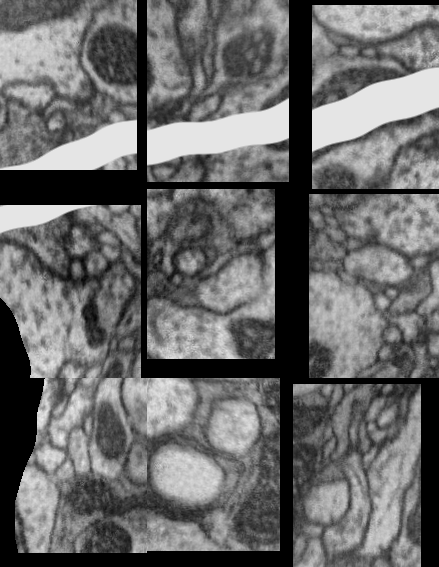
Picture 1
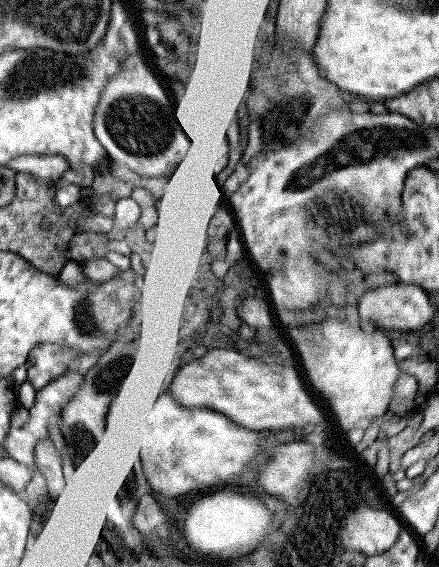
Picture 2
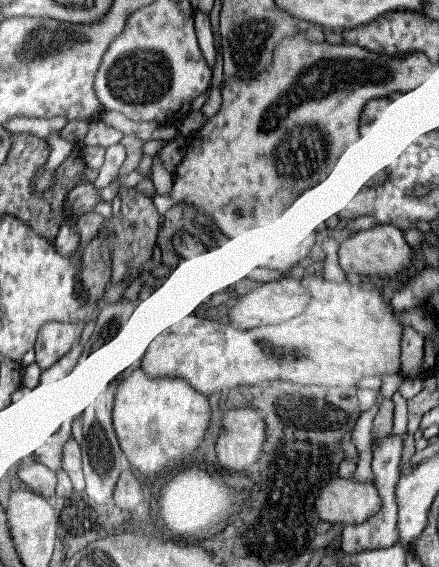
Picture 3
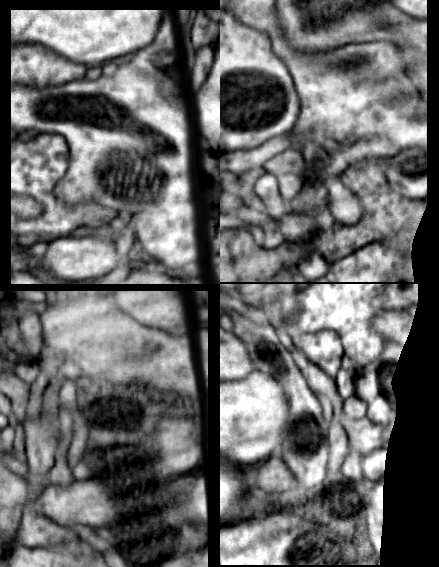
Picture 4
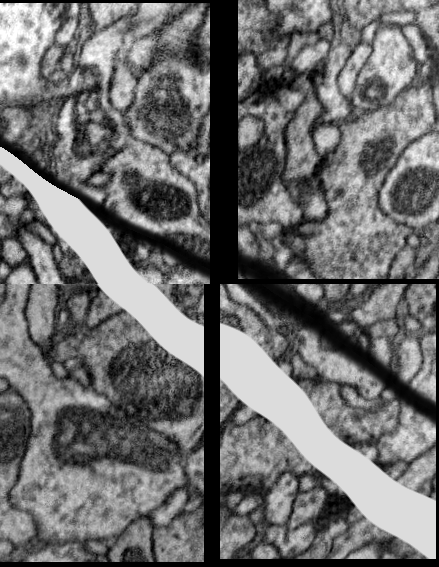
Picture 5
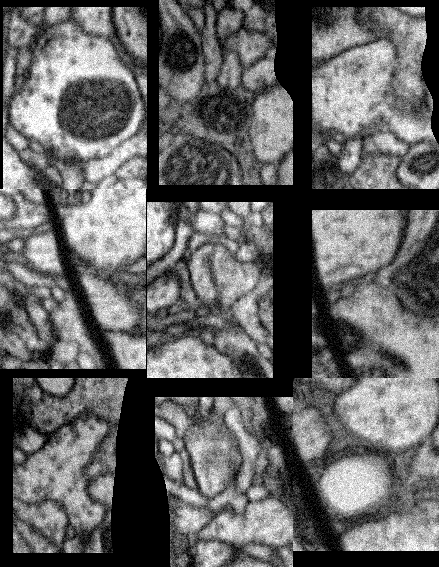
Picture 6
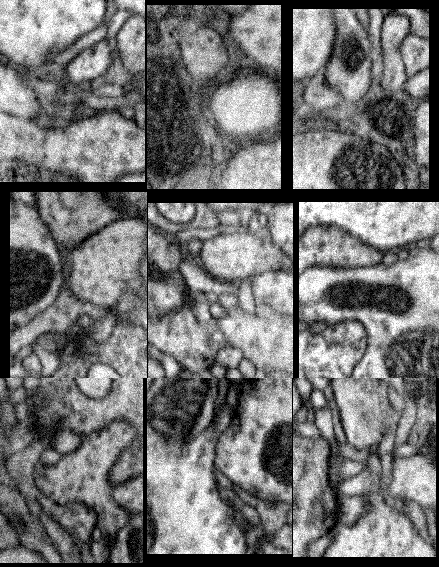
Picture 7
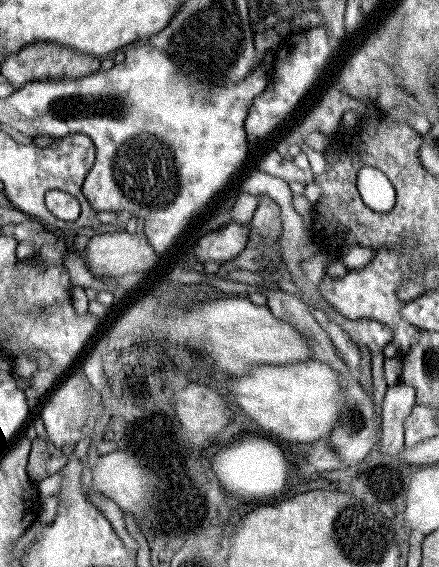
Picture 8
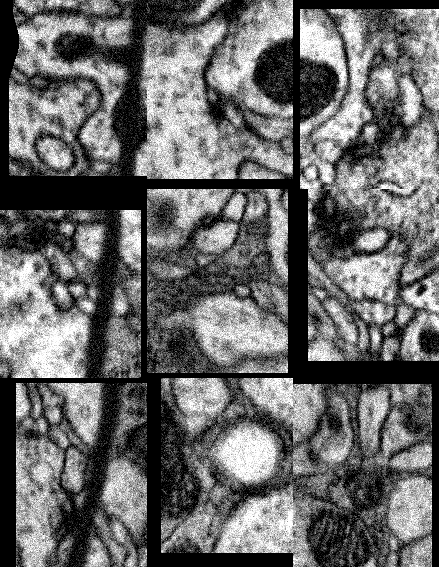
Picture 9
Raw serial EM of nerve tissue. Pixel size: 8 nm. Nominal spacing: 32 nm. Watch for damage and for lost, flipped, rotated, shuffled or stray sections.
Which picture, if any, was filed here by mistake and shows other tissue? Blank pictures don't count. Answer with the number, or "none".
5

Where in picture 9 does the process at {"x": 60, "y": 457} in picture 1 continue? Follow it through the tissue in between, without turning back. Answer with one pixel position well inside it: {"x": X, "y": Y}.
{"x": 416, "y": 458}

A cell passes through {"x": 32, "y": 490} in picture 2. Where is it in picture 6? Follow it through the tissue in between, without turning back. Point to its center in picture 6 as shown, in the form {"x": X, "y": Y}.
{"x": 229, "y": 77}

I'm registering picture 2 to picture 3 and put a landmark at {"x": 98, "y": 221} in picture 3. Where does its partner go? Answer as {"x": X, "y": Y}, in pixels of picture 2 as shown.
{"x": 113, "y": 270}

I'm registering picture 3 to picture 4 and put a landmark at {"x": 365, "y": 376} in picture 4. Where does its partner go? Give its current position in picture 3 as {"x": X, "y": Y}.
{"x": 11, "y": 369}

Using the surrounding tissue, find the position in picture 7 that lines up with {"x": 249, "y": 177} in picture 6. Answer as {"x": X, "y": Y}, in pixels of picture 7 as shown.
{"x": 408, "y": 183}

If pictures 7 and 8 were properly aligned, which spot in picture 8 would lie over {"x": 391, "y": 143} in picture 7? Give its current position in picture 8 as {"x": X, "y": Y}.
{"x": 383, "y": 508}

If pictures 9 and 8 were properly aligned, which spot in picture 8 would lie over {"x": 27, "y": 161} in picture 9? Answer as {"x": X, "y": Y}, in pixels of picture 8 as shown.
{"x": 39, "y": 214}

